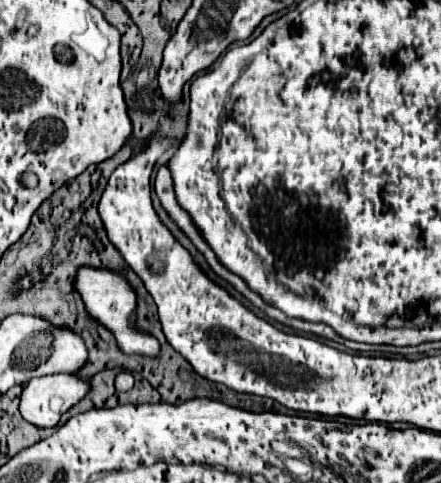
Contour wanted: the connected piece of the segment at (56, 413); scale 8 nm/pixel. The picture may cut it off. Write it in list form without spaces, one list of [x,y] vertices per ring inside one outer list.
[[[56,373],[56,375],[44,375],[38,379],[32,379],[24,393],[22,393],[22,401],[20,401],[20,413],[22,417],[40,427],[40,429],[52,429],[56,427],[58,419],[62,413],[66,413],[70,407],[74,407],[78,401],[82,401],[86,397],[86,393],[90,391],[90,379],[82,379],[74,373]]]

